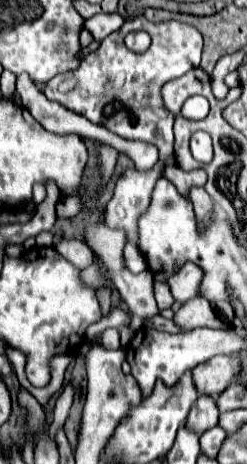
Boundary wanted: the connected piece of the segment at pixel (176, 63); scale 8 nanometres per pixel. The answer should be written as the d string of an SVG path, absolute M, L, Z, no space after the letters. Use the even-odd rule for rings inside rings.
M144 16L126 20L120 30L106 36L100 46L90 52L76 72L64 72L64 76L54 76L44 88L48 100L60 102L68 110L86 116L94 124L102 124L114 134L126 140L140 140L154 144L160 152L160 160L172 156L174 146L174 114L164 108L160 88L168 80L184 76L188 70L200 66L202 36L200 32L176 20L168 22L148 22ZM132 30L144 30L152 36L152 44L144 54L136 54L126 48L124 34Z

